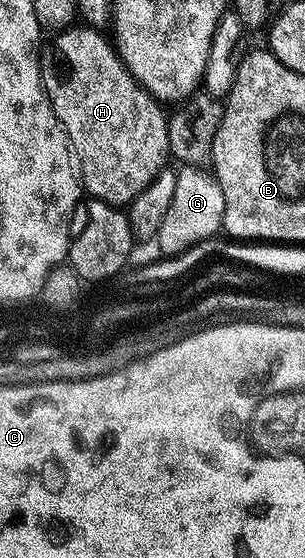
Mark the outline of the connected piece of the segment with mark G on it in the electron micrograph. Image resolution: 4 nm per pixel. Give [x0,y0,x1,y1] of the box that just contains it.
[156,166,224,256]

